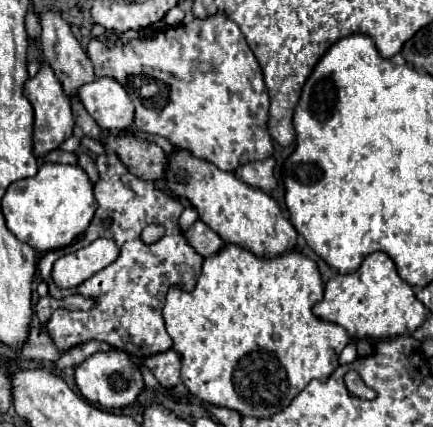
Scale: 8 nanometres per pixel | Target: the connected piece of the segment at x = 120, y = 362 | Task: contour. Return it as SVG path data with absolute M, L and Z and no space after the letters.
M111 351L111 353L95 353L89 359L85 359L77 369L75 369L75 381L77 387L81 391L81 395L107 411L113 409L123 409L131 403L137 401L137 397L143 393L145 389L145 381L143 375L139 371L139 367L129 359L127 353L123 351Z

